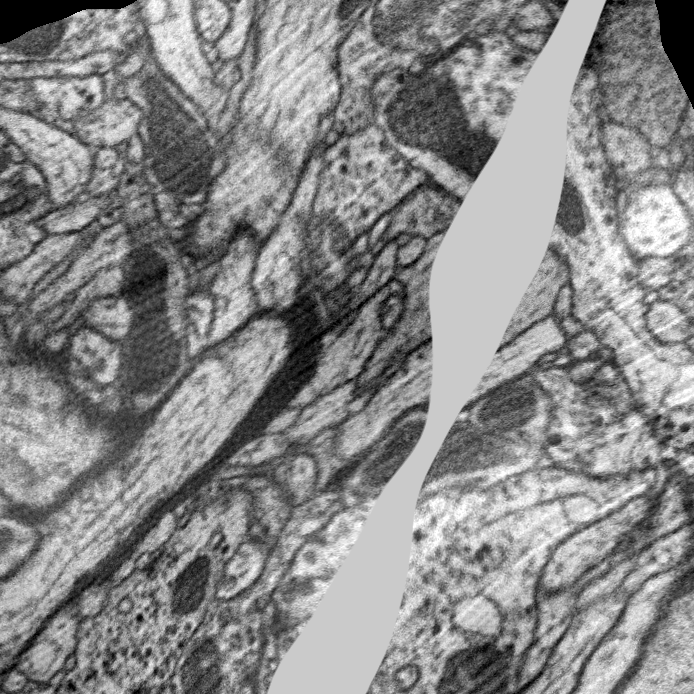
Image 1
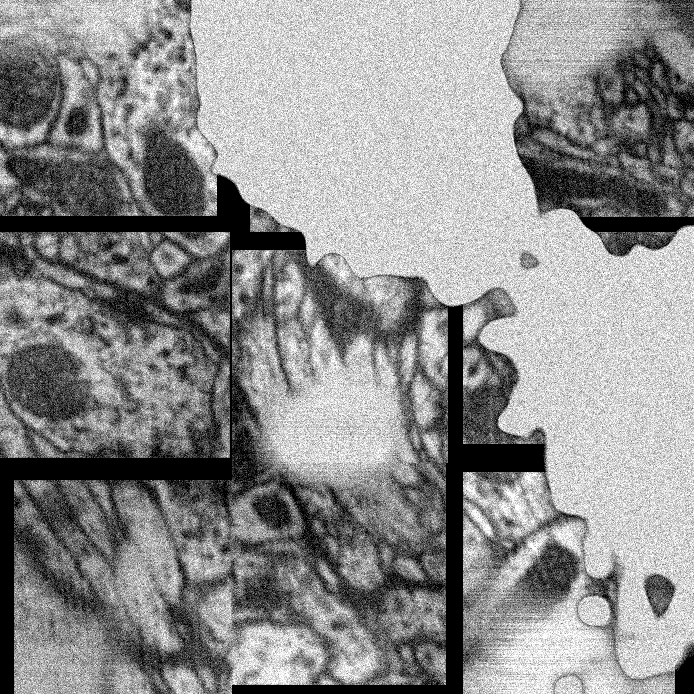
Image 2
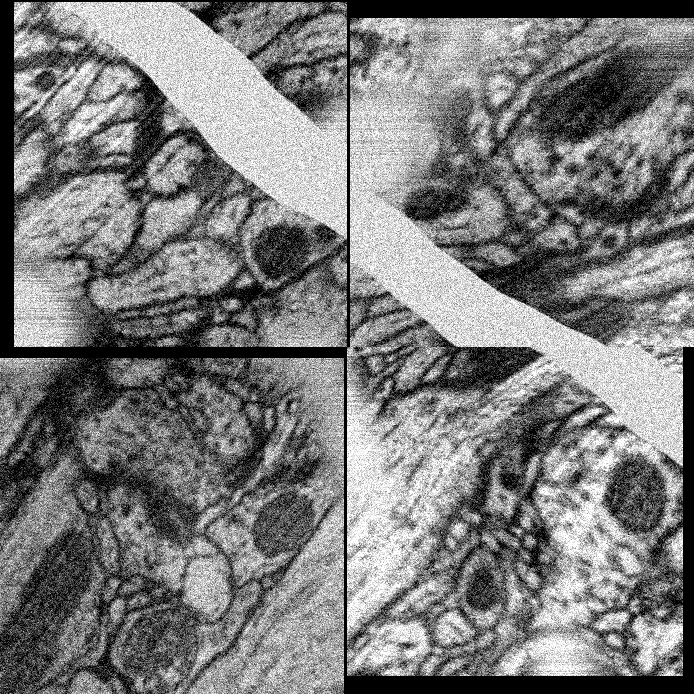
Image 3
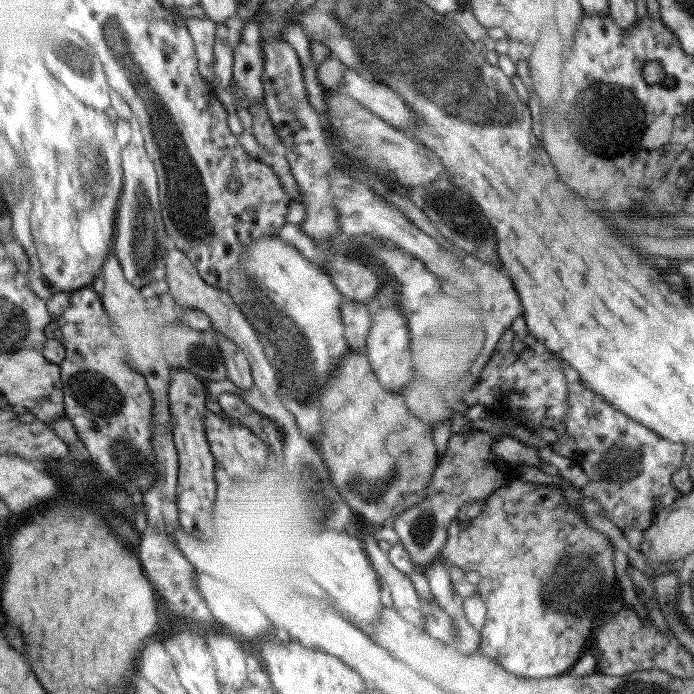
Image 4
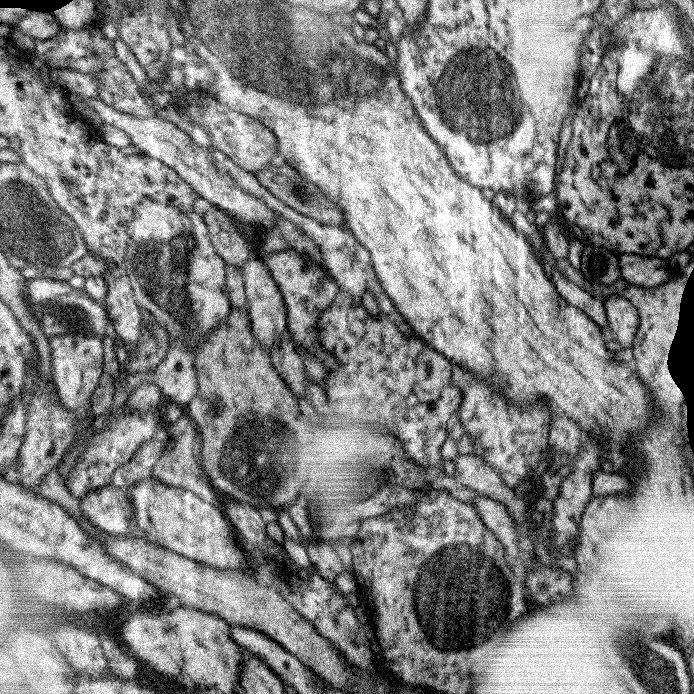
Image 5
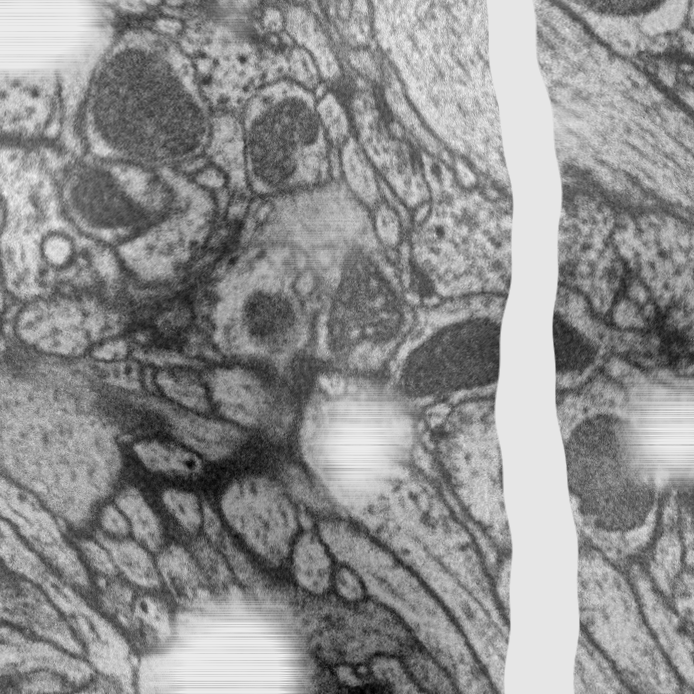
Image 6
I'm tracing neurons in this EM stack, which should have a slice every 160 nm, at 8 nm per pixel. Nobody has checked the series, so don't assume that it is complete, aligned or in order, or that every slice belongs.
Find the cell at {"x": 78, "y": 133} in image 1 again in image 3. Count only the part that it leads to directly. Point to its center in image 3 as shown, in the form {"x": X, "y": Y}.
{"x": 453, "y": 629}

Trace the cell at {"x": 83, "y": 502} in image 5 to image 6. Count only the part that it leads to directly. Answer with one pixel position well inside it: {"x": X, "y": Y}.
{"x": 182, "y": 386}

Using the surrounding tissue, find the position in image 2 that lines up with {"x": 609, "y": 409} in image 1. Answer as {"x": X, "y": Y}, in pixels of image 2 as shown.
{"x": 260, "y": 605}

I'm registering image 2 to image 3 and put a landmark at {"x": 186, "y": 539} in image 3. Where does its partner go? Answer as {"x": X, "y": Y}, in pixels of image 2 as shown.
{"x": 547, "y": 564}

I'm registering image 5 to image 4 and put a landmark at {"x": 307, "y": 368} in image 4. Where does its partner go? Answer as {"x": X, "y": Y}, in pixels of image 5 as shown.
{"x": 200, "y": 347}

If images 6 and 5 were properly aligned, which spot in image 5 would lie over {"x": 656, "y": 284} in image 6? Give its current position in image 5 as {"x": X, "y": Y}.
{"x": 487, "y": 418}

